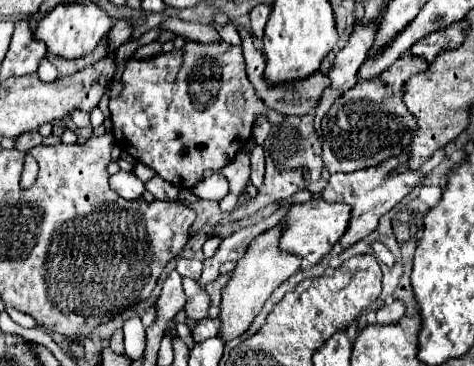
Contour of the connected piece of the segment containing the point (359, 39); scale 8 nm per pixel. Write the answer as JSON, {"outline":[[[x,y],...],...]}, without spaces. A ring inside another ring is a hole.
{"outline":[[[355,25],[347,45],[337,53],[335,63],[329,71],[331,85],[325,89],[325,93],[319,101],[319,107],[317,107],[317,115],[315,115],[317,131],[319,131],[319,123],[325,115],[325,111],[329,111],[333,101],[339,99],[349,87],[353,87],[357,83],[357,71],[363,65],[363,61],[367,59],[367,51],[369,51],[369,45],[373,45],[375,33],[377,31],[373,31],[373,25]]]}

